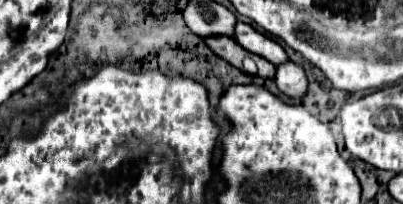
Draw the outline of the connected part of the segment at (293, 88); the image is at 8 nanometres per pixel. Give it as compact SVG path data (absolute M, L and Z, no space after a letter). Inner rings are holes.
M284 61L284 65L276 65L274 81L278 89L288 97L302 97L308 87L304 69L292 61Z

